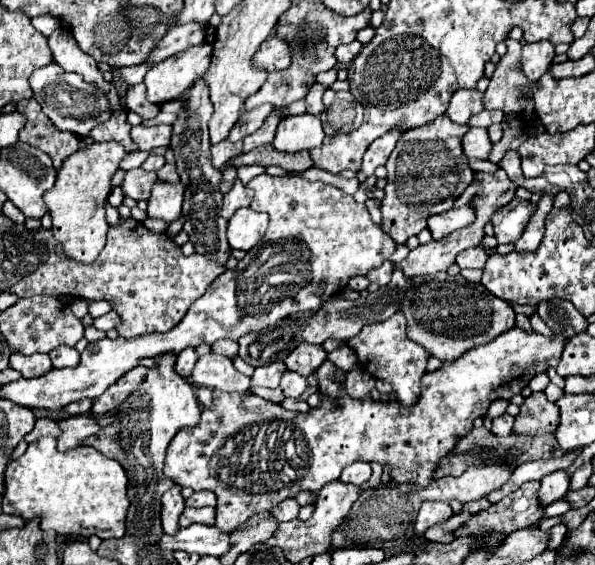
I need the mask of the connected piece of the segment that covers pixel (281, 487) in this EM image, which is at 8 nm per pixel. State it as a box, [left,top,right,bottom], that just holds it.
[165,328,567,532]

